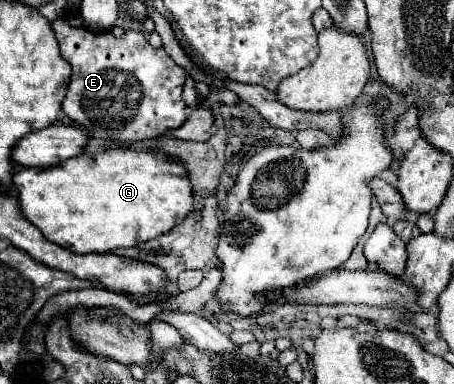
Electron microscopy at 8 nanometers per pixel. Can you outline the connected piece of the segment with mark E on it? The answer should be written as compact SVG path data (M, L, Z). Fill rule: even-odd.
M58 17L52 23L52 29L60 43L60 55L72 65L72 79L62 109L72 121L90 129L92 137L122 143L140 141L156 137L168 129L178 129L186 121L188 111L182 101L186 71L168 57L164 47L152 47L148 39L136 31L124 31L122 37L112 37L110 33L92 33L84 27L72 27L64 17Z

